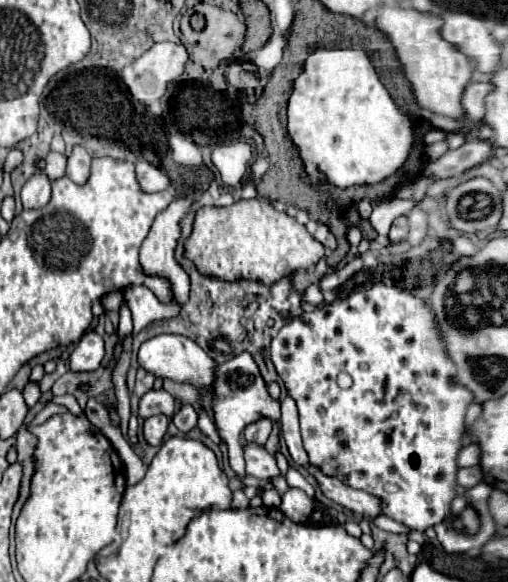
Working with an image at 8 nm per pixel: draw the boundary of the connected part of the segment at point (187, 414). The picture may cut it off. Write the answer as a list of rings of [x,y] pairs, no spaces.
[[[183,405],[183,407],[175,413],[173,423],[177,425],[179,431],[185,431],[185,433],[187,433],[189,429],[193,429],[193,427],[197,425],[197,411],[195,411],[191,405]]]

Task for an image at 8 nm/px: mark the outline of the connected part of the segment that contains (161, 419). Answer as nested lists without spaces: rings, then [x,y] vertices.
[[[153,415],[153,417],[145,419],[145,425],[143,425],[145,441],[149,445],[159,445],[167,433],[167,425],[169,425],[167,415]]]

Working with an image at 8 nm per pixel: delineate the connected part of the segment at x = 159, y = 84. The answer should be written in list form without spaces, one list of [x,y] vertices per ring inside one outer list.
[[[171,41],[155,43],[149,51],[145,51],[139,59],[135,59],[131,65],[123,69],[123,81],[129,87],[133,99],[149,107],[155,99],[165,95],[169,81],[175,81],[181,77],[187,59],[189,57],[187,57],[187,49],[183,49],[183,43],[171,43]]]

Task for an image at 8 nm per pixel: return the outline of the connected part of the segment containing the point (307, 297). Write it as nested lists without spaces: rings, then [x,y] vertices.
[[[311,285],[311,287],[307,287],[307,291],[303,293],[303,301],[305,301],[305,303],[313,303],[313,305],[321,305],[321,303],[323,303],[323,293],[319,291],[317,285]]]

